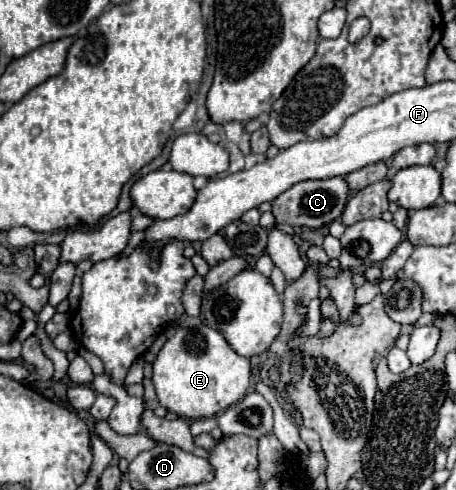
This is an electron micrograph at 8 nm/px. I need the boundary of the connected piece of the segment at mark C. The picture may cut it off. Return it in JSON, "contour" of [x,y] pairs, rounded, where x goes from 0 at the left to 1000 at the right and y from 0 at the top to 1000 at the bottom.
{"contour":[[[715,363],[715,367],[667,367],[618,392],[596,412],[596,433],[605,441],[605,453],[636,457],[636,461],[671,461],[671,465],[702,465],[746,445],[759,408],[768,396],[768,380],[759,363]]]}

